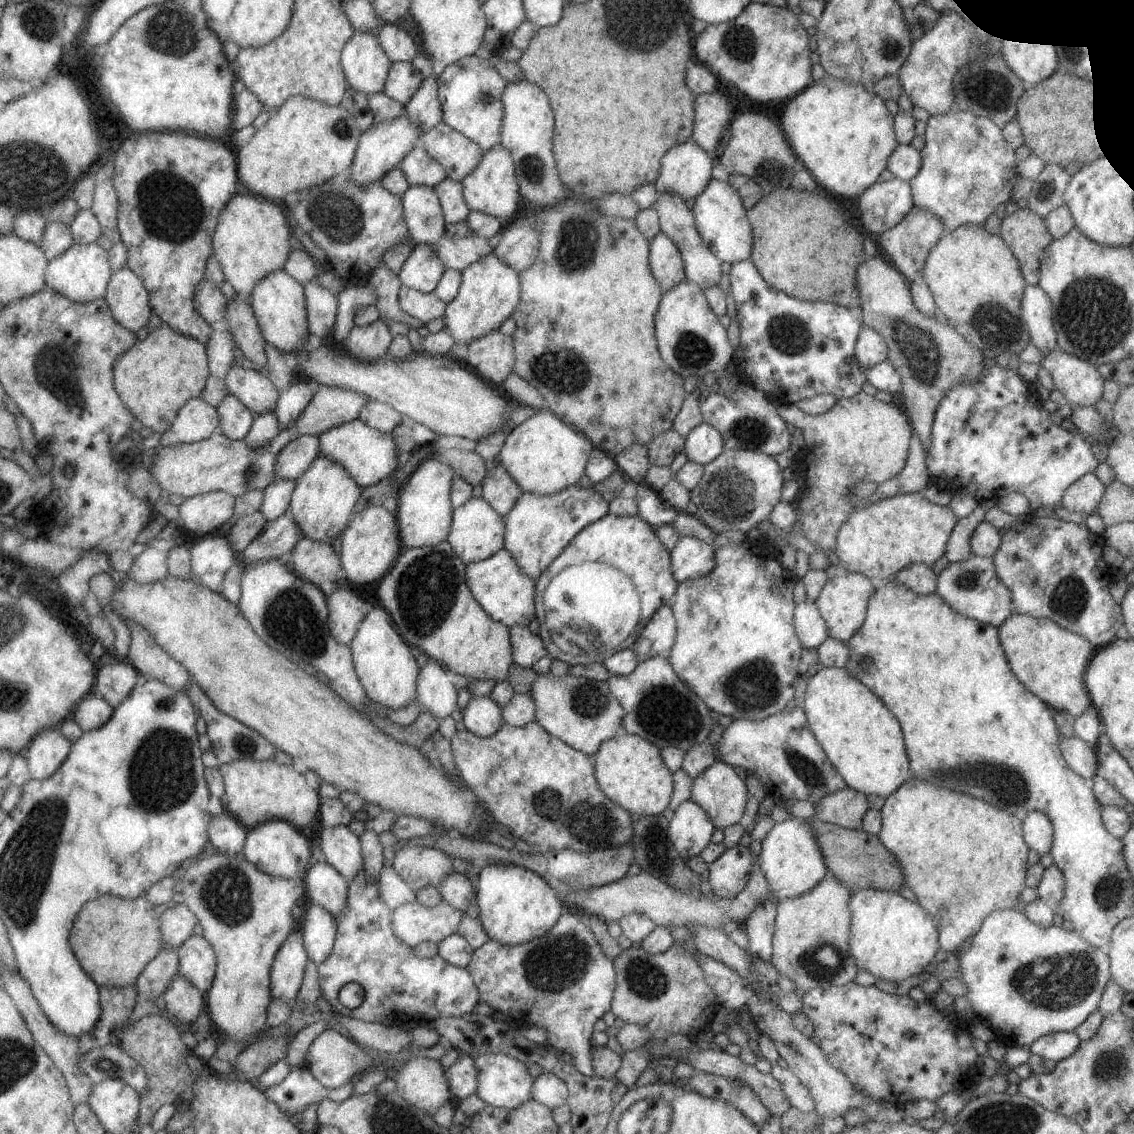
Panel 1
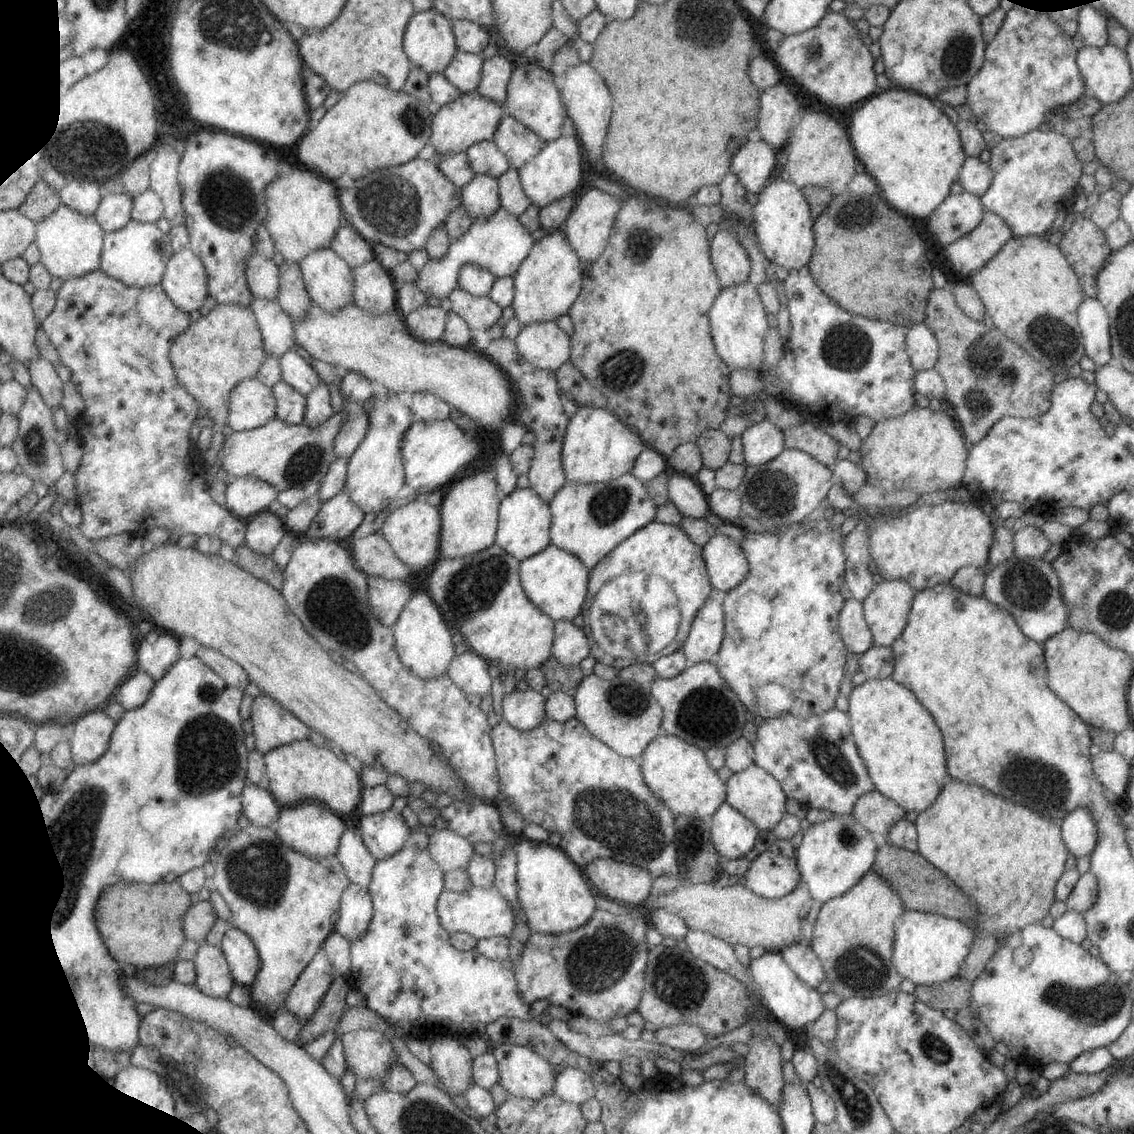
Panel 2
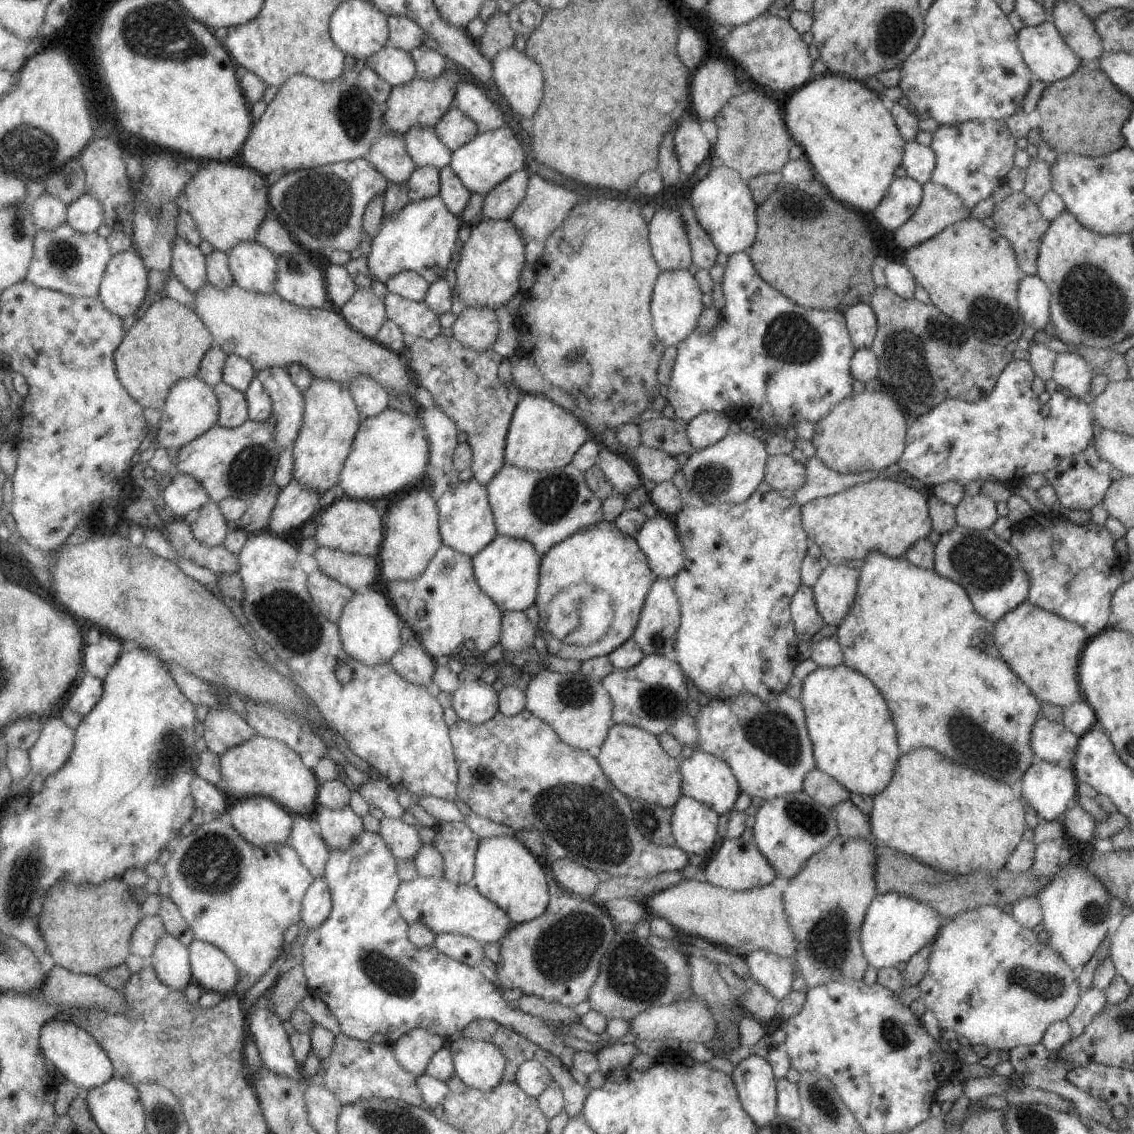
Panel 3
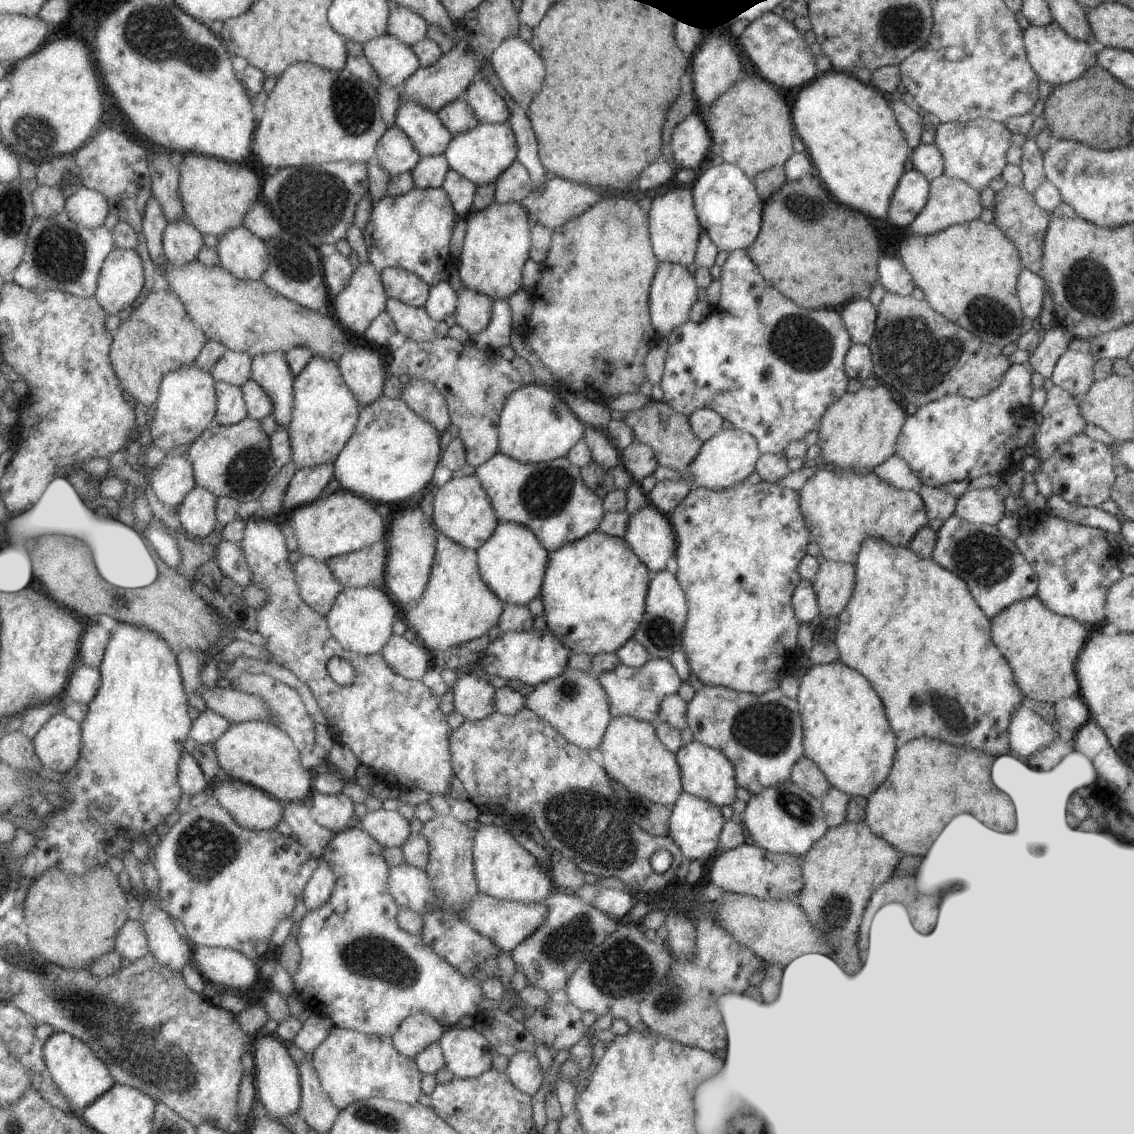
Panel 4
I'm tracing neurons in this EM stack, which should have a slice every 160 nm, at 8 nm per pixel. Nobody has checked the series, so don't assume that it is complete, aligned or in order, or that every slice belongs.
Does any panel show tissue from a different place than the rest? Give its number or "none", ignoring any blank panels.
none

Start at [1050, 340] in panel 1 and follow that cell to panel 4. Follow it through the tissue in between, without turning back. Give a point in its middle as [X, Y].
[1030, 286]

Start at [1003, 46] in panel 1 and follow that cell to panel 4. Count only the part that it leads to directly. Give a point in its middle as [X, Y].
[1057, 59]

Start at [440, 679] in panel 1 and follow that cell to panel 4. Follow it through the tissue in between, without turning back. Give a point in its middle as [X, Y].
[412, 662]

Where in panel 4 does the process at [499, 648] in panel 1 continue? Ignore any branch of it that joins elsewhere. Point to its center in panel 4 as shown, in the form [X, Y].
[457, 607]

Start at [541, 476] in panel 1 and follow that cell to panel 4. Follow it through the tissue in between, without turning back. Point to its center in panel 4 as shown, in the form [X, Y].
[535, 426]

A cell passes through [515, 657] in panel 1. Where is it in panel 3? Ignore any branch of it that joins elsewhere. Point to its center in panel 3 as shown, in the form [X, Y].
[517, 634]

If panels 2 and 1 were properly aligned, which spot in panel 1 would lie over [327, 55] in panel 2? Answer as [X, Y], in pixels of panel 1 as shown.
[259, 62]

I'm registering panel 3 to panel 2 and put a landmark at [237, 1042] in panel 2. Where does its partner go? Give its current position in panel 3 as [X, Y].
[203, 1051]

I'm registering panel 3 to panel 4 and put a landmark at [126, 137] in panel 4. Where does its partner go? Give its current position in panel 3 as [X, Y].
[126, 137]

